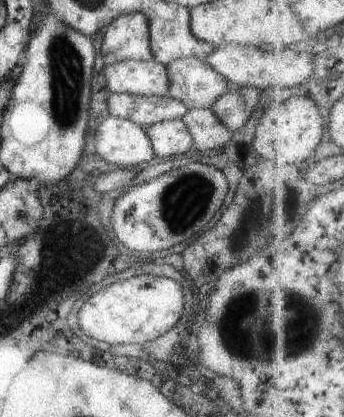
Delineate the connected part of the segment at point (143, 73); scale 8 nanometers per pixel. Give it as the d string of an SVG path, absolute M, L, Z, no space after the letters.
M118 61L103 65L102 77L108 91L137 96L164 97L168 93L166 69L152 61Z

